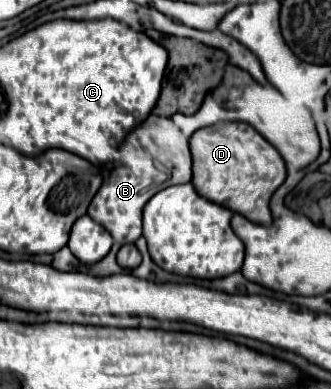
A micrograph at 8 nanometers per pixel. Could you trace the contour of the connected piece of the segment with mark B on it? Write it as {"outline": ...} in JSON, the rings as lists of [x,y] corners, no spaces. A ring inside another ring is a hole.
{"outline":[[[150,115],[146,117],[146,123],[134,127],[134,131],[126,135],[124,143],[120,145],[120,161],[121,164],[113,165],[116,167],[98,189],[98,195],[94,195],[88,215],[100,223],[116,243],[126,245],[134,243],[142,235],[142,207],[146,201],[170,185],[188,183],[192,179],[192,159],[188,139],[180,133],[172,119]],[[156,161],[164,169],[158,169]],[[117,166],[122,171],[116,171]]]}

